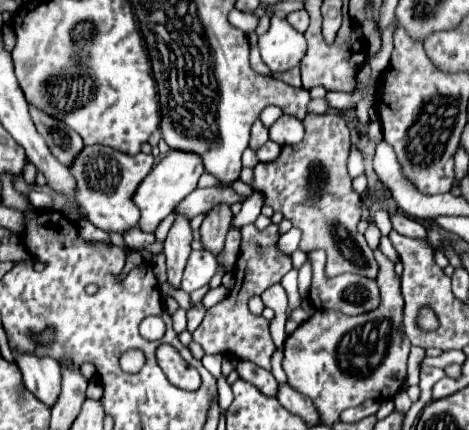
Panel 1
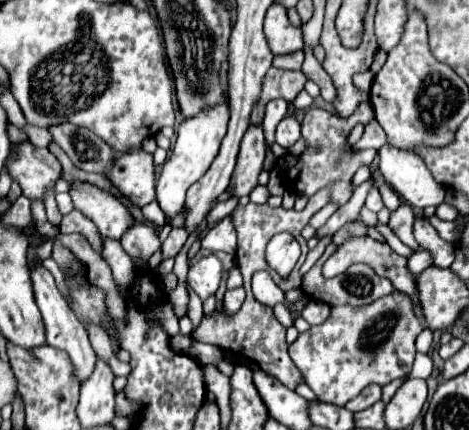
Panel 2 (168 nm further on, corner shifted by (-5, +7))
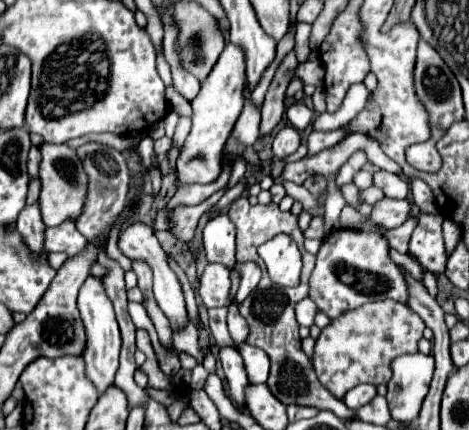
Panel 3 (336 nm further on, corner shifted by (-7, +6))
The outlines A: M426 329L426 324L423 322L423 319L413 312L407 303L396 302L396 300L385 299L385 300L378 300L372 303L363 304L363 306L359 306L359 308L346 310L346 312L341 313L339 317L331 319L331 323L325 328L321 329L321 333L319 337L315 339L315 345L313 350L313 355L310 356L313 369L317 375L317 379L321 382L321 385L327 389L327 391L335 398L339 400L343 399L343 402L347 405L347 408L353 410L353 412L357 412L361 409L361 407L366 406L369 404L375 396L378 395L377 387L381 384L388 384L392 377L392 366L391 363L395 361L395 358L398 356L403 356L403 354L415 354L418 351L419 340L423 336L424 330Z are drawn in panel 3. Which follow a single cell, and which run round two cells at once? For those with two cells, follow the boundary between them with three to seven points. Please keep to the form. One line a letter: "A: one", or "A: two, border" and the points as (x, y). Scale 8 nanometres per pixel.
A: two, border (375, 387), (371, 383), (359, 383), (343, 398)

